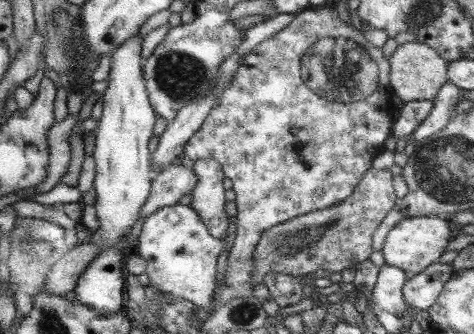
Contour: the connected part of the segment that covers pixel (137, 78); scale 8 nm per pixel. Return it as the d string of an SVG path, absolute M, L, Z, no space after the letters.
M139 34L133 39L127 40L125 44L112 53L112 66L109 72L108 89L103 96L103 116L96 133L95 151L92 157L95 159L94 187L96 191L95 210L100 219L100 229L92 231L88 239L91 244L99 246L99 255L87 263L87 269L79 275L77 285L73 289L76 293L75 300L81 304L99 312L101 316L117 315L123 307L123 293L125 293L125 277L121 271L121 255L125 253L125 245L121 243L121 235L132 232L132 226L141 219L141 211L144 211L145 203L148 203L152 191L155 172L151 171L152 154L149 151L149 141L153 137L153 125L155 125L155 107L149 105L148 91L145 91L146 81L144 80L143 61L141 59L141 37Z

